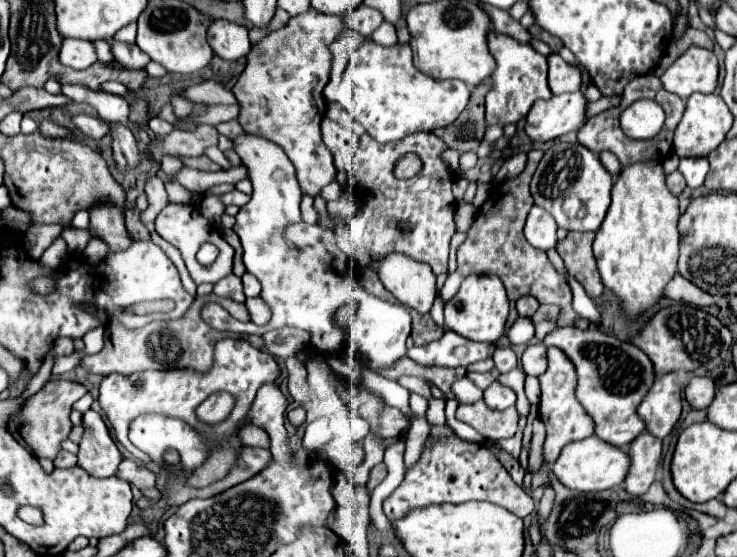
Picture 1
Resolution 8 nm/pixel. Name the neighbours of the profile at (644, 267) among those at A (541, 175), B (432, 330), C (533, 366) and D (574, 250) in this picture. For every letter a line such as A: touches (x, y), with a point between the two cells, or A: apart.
A: touches (609, 206)
B: apart
C: apart
D: touches (596, 261)

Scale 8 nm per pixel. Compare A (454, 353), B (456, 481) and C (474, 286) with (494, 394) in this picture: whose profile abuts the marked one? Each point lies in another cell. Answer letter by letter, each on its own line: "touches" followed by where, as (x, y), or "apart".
A: apart
B: apart
C: apart

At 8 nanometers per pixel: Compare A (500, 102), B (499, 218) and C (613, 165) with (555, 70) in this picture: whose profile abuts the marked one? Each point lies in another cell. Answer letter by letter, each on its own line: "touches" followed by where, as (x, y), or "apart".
A: touches (547, 77)
B: apart
C: apart

